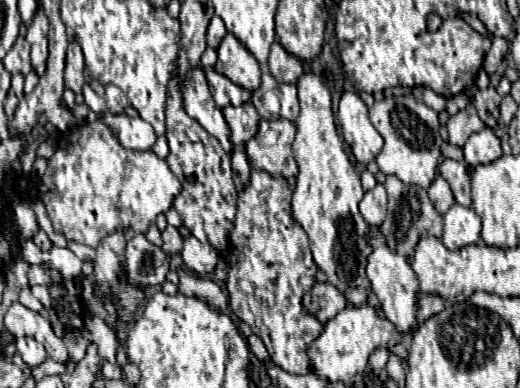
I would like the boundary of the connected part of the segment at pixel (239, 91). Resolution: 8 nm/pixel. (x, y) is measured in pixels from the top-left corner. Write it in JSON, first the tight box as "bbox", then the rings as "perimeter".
{"bbox":[204,69,252,109],"perimeter":[[[204,69],[206,73],[206,79],[208,79],[208,85],[210,85],[210,93],[214,97],[214,103],[224,109],[228,105],[232,107],[240,107],[244,103],[248,103],[252,99],[250,91],[234,85],[228,77],[216,73],[214,69]]]}

